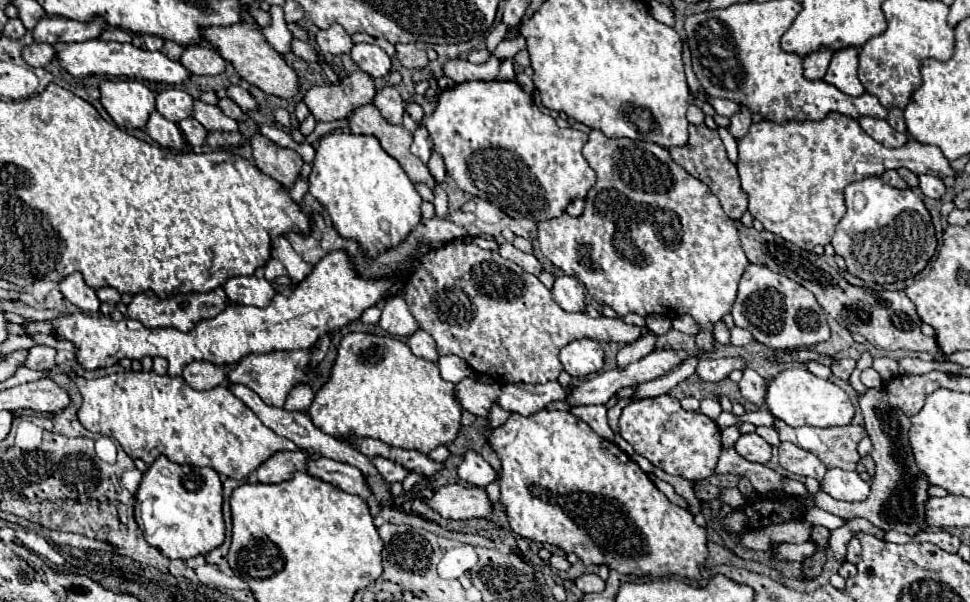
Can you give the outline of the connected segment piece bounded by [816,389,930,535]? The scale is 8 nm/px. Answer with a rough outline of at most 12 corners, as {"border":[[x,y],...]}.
{"border":[[882,389],[860,395],[876,475],[862,503],[816,505],[882,531],[924,531],[930,483],[910,419]]}

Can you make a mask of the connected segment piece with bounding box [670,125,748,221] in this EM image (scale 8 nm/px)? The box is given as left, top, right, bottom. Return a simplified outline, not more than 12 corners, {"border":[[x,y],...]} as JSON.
{"border":[[690,125],[672,159],[704,181],[732,219],[748,209],[718,131]]}

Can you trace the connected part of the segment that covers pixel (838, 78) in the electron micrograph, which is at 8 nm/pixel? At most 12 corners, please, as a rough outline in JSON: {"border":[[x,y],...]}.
{"border":[[858,49],[832,55],[824,81],[842,93],[864,93],[858,81]]}

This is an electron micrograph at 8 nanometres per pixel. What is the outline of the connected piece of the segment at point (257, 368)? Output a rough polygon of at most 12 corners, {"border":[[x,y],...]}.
{"border":[[310,351],[242,357],[228,381],[282,407],[306,375]]}

